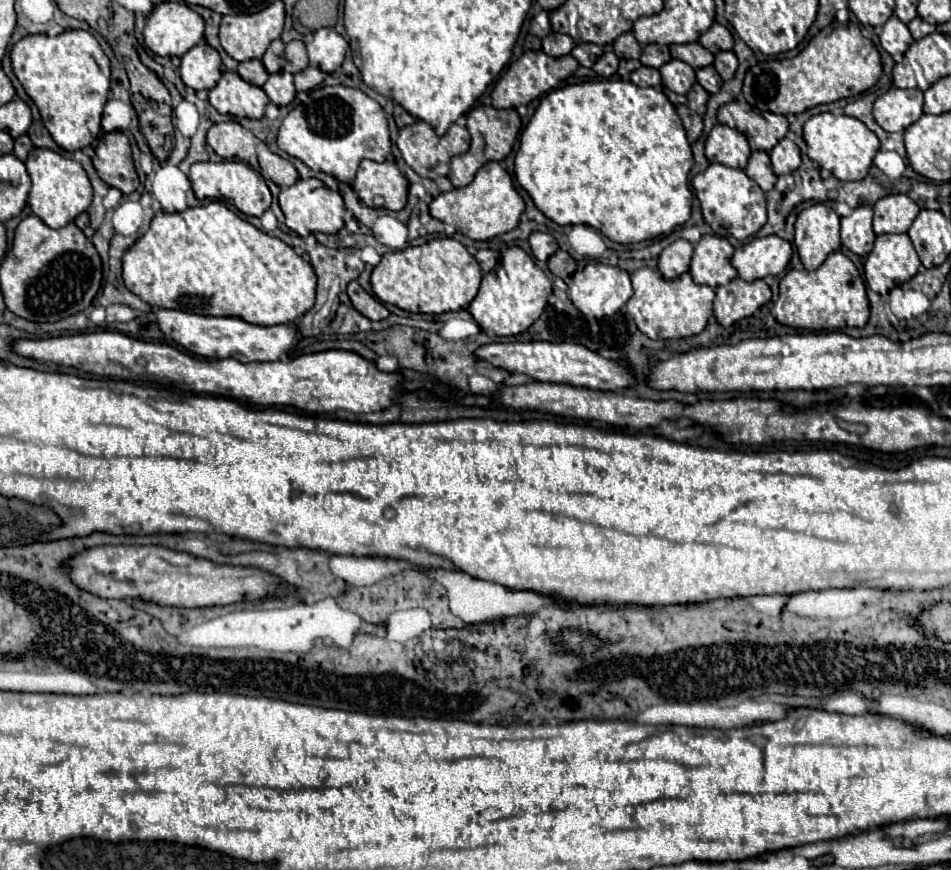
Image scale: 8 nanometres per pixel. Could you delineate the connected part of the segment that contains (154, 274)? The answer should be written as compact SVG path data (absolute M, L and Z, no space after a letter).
M222 202L188 208L180 214L158 212L148 232L126 250L122 262L122 278L128 290L156 308L172 308L202 316L236 316L250 324L274 326L296 322L314 306L316 298L316 274L312 264L280 238L268 236L242 220Z

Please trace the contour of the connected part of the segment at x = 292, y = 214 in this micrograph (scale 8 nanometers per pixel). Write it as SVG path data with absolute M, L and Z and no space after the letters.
M308 178L308 180L298 180L296 184L282 188L280 192L280 208L286 216L286 226L294 230L300 236L324 232L324 234L336 234L344 226L344 200L338 192L326 188L320 180Z

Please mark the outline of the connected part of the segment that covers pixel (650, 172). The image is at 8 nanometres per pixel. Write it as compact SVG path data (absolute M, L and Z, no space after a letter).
M600 80L600 82L568 84L568 86L548 92L542 98L540 106L536 108L534 116L530 118L528 126L524 128L524 132L520 136L520 148L518 148L516 160L514 160L514 172L516 172L518 184L532 196L536 208L540 208L544 216L548 216L550 220L554 220L560 226L566 226L566 224L592 226L592 228L600 230L604 236L608 236L610 240L620 242L620 244L634 244L634 242L656 238L660 234L668 234L676 226L684 224L690 218L692 192L688 188L688 174L690 174L692 166L694 166L694 158L692 158L692 150L690 150L688 138L686 138L684 124L682 124L680 116L676 114L676 108L672 106L672 102L666 98L666 94L660 90L654 90L654 88L640 88L626 80Z

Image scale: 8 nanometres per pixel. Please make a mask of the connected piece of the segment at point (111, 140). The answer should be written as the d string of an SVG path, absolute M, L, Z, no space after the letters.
M122 132L104 134L98 140L94 168L110 188L118 188L122 194L130 194L140 186L130 142Z

